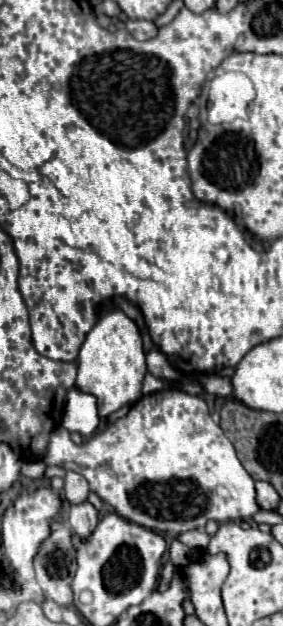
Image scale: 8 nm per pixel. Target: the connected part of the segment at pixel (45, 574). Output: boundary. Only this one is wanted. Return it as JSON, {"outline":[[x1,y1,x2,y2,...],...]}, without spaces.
{"outline":[[64,523,54,525,50,541,42,543,42,549,34,557,36,581,44,589,46,597,60,607,72,605,72,579,76,573,74,547,70,545,70,527]]}

